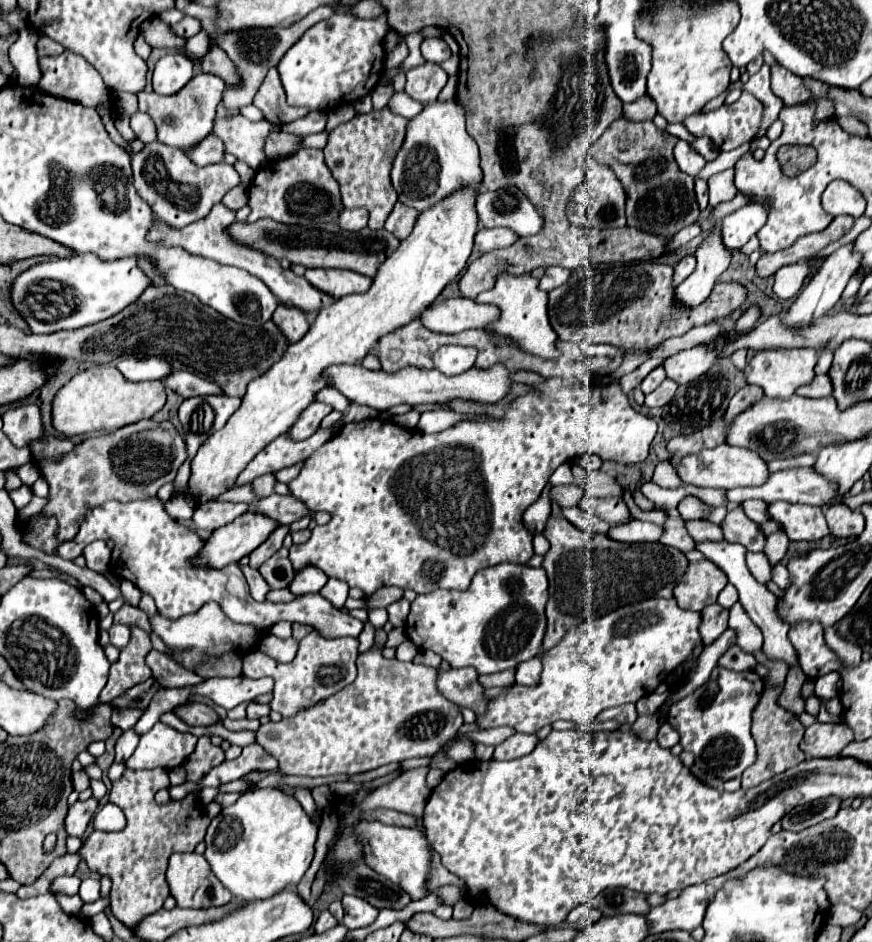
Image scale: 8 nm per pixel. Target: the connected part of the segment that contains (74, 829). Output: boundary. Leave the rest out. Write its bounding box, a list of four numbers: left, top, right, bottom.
[66,798,98,838]

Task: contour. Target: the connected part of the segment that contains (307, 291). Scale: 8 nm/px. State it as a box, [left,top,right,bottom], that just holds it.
[148,204,334,314]

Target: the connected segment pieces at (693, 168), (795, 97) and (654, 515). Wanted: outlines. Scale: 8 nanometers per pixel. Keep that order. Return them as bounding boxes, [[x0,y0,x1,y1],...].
[[674,140,707,177],[770,64,812,106],[623,490,666,526]]

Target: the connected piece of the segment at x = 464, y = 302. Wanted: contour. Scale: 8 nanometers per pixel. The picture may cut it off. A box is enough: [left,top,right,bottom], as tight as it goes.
[418,298,498,334]

